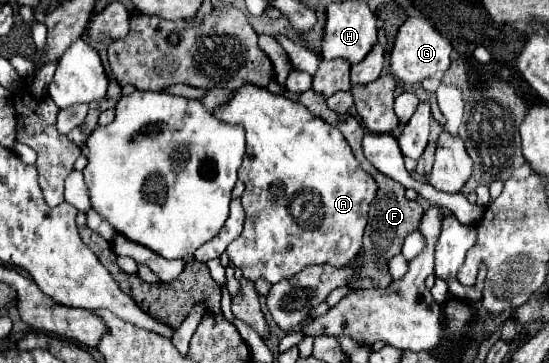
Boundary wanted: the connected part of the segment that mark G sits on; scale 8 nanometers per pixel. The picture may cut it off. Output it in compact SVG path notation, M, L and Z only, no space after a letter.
M408 18L398 28L398 34L396 34L394 50L392 50L392 56L390 56L392 76L402 80L404 84L422 82L424 78L446 72L450 62L452 62L450 54L452 54L452 44L438 30L432 28L430 20L426 20L426 18Z

